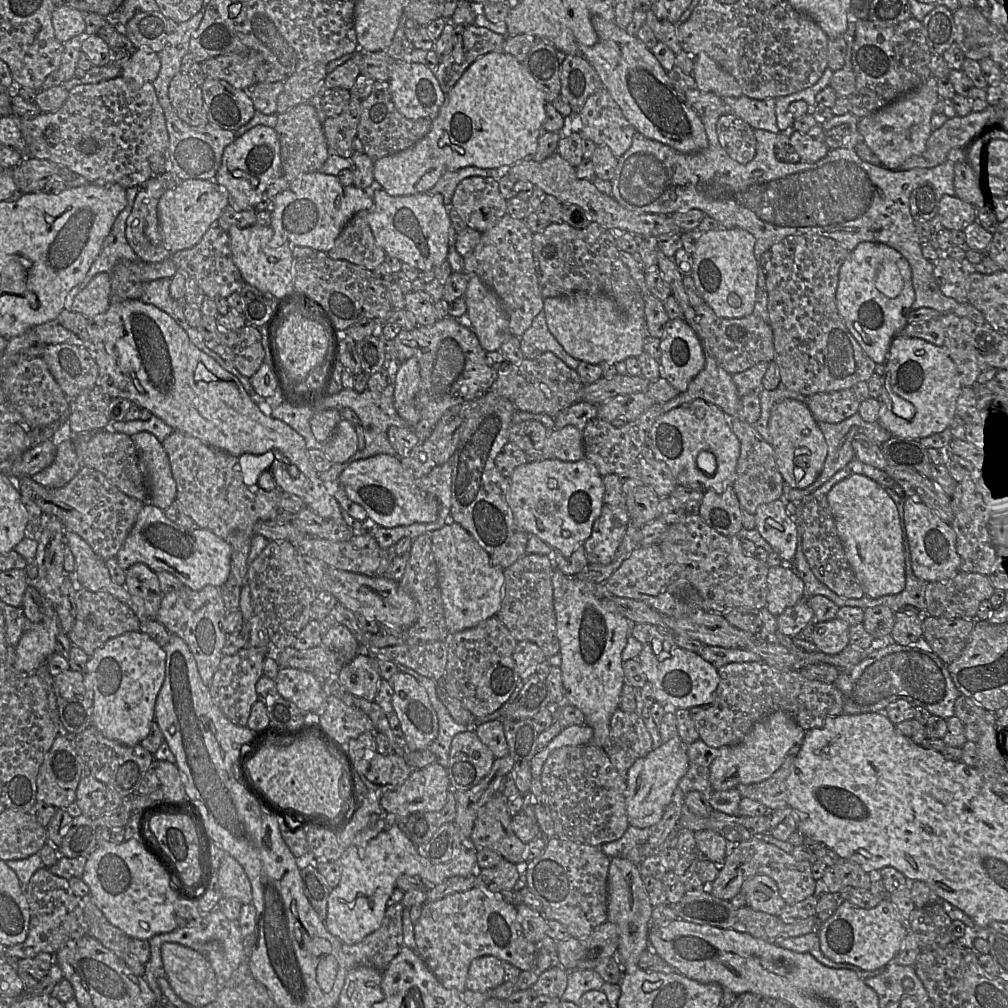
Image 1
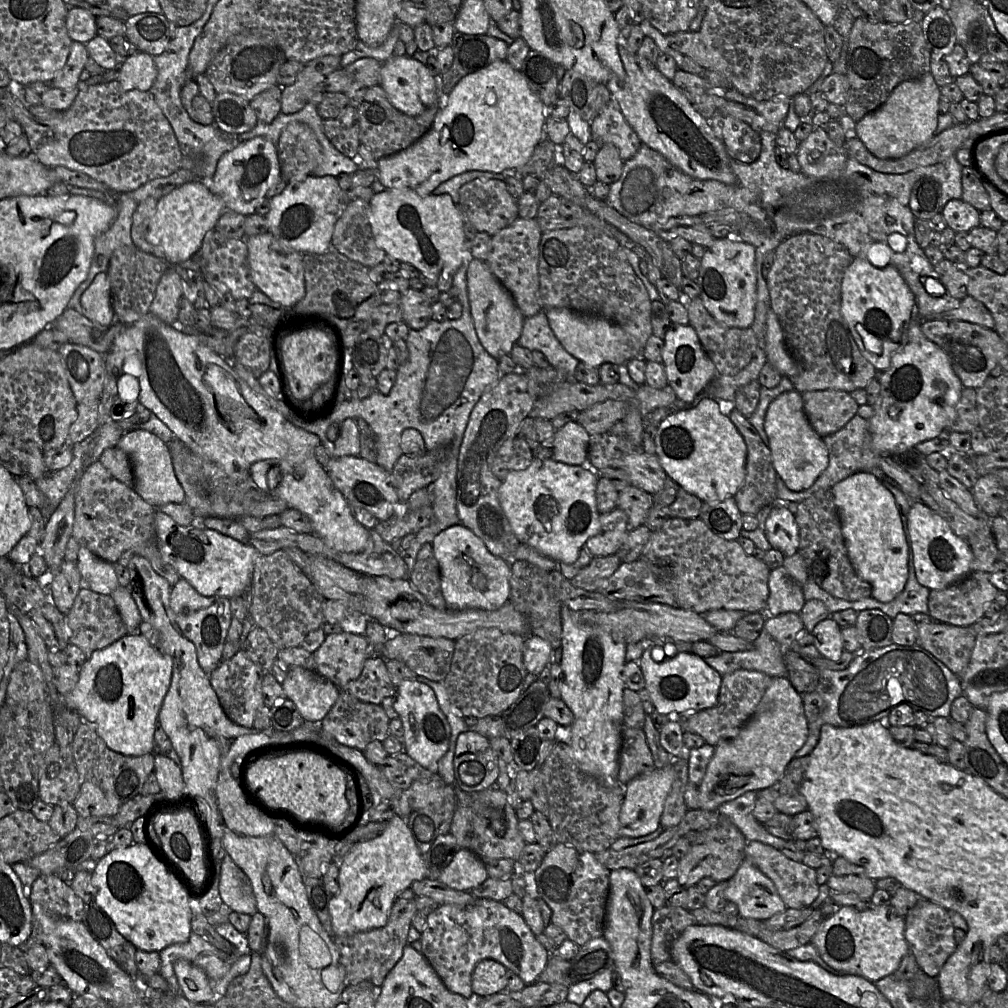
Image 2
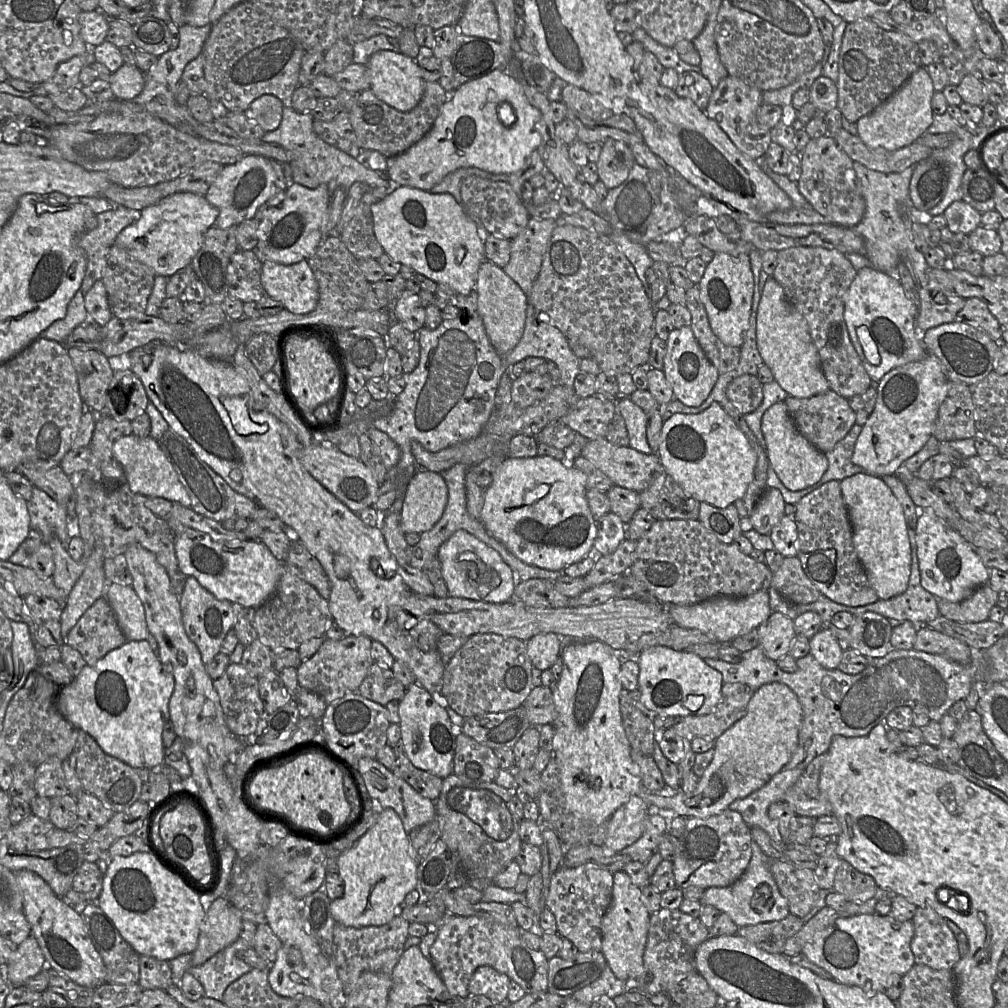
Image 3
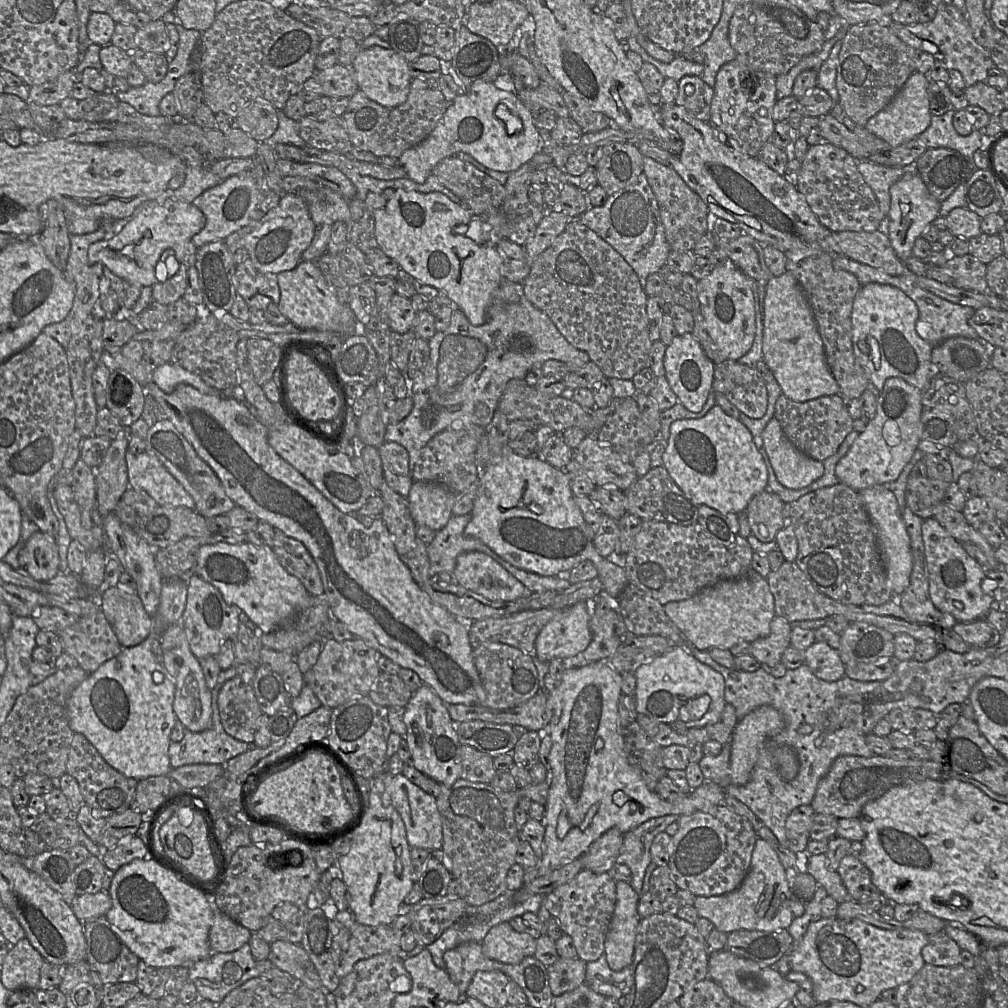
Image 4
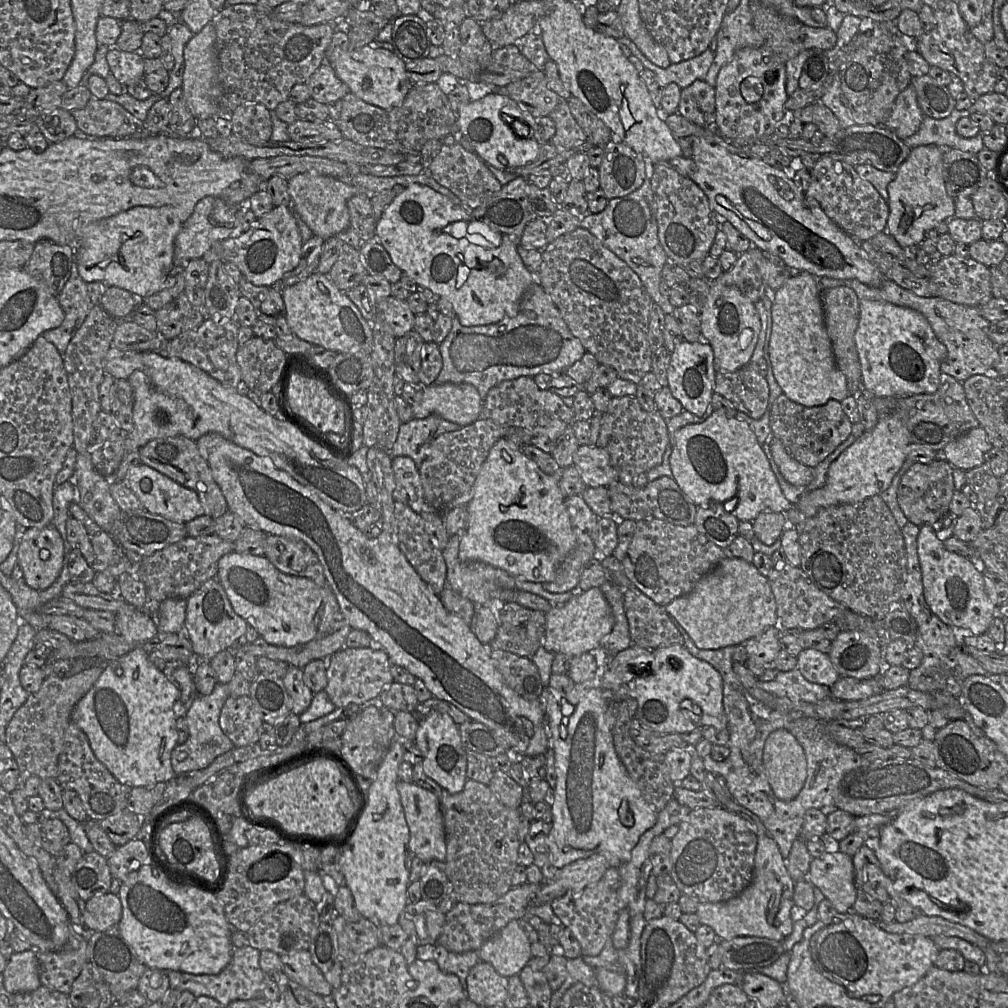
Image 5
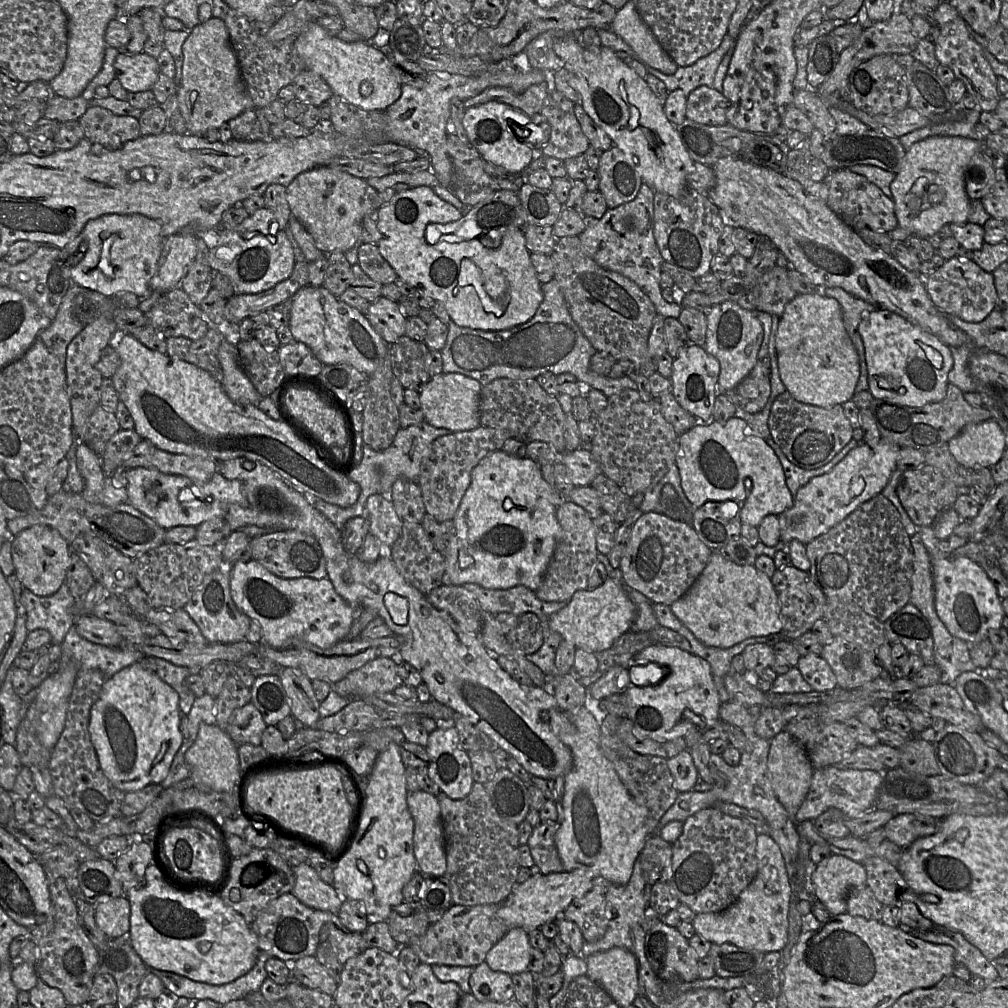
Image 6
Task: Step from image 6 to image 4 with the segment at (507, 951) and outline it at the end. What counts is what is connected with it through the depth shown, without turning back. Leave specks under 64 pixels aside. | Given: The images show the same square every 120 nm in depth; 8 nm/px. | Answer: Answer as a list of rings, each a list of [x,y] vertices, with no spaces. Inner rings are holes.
[[[509,922],[492,927],[481,944],[486,957],[505,964],[518,964],[536,951],[535,936],[516,932]]]

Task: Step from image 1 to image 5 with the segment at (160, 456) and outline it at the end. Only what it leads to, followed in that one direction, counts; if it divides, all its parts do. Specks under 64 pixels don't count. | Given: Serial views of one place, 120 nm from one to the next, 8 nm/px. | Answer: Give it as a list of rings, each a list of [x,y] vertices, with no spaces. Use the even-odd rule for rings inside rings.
[[[143,463],[129,468],[126,483],[140,500],[143,509],[150,513],[183,524],[205,514],[195,491]]]

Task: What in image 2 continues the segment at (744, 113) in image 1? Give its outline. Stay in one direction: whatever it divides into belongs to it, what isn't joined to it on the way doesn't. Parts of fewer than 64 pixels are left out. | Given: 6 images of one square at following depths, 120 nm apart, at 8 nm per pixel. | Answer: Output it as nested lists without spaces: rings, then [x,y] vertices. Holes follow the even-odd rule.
[[[730,88],[722,94],[729,100],[755,109],[764,118],[764,130],[776,134],[783,125],[791,101],[794,98],[787,96],[774,96],[765,101],[758,101]]]

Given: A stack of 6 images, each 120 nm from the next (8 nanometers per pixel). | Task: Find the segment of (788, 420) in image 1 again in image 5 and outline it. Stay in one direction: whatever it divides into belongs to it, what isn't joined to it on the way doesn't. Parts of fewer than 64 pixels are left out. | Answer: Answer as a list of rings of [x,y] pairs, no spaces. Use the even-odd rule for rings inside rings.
[[[776,437],[770,441],[770,450],[784,479],[794,486],[807,486],[814,478],[814,467],[806,466],[794,459]]]

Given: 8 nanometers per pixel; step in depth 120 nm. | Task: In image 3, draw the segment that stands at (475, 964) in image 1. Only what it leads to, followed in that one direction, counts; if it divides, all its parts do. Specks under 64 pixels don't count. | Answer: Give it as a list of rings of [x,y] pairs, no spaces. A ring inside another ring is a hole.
[[[480,966],[473,973],[468,991],[470,995],[481,995],[496,1003],[507,1002],[510,978],[492,968],[491,966]]]

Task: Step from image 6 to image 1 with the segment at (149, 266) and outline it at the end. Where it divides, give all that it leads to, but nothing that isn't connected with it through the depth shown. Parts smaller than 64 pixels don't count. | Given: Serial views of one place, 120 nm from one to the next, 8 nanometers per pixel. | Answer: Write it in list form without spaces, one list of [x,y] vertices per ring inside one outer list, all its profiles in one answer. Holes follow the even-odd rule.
[[[187,179],[169,189],[158,203],[159,226],[166,248],[173,254],[197,245],[229,205],[229,195],[214,180]]]

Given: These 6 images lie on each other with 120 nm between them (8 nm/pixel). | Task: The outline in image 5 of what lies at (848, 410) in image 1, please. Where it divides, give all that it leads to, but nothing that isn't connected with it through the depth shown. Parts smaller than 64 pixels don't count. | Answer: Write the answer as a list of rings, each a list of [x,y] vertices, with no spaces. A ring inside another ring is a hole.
[[[779,395],[771,411],[771,431],[798,462],[816,467],[851,434],[852,423],[845,414],[841,402],[831,399],[820,406],[807,407]]]

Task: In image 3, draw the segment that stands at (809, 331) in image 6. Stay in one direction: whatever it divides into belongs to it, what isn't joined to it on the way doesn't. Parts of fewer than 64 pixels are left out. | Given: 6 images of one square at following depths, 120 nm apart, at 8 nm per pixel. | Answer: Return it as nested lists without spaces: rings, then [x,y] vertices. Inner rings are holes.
[[[771,277],[765,282],[760,297],[756,317],[756,342],[763,363],[770,368],[774,379],[789,396],[809,398],[830,389],[805,318],[788,303],[783,288]]]

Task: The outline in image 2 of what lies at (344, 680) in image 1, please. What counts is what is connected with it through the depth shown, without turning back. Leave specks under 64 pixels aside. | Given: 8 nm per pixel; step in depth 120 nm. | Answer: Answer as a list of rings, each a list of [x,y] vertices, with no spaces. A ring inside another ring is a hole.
[[[378,654],[370,655],[364,662],[360,676],[350,681],[344,691],[372,704],[381,704],[389,696],[396,697],[397,686],[389,676],[385,661]]]

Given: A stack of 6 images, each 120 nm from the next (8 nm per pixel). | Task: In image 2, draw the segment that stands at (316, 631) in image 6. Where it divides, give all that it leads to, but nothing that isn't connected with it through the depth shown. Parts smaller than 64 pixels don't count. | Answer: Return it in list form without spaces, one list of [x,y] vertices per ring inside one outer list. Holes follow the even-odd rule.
[[[158,509],[155,512],[155,532],[157,547],[163,559],[199,594],[206,597],[232,598],[241,596],[250,587],[254,563],[260,556],[250,543],[241,543],[215,530],[205,528],[200,523],[179,525]]]

